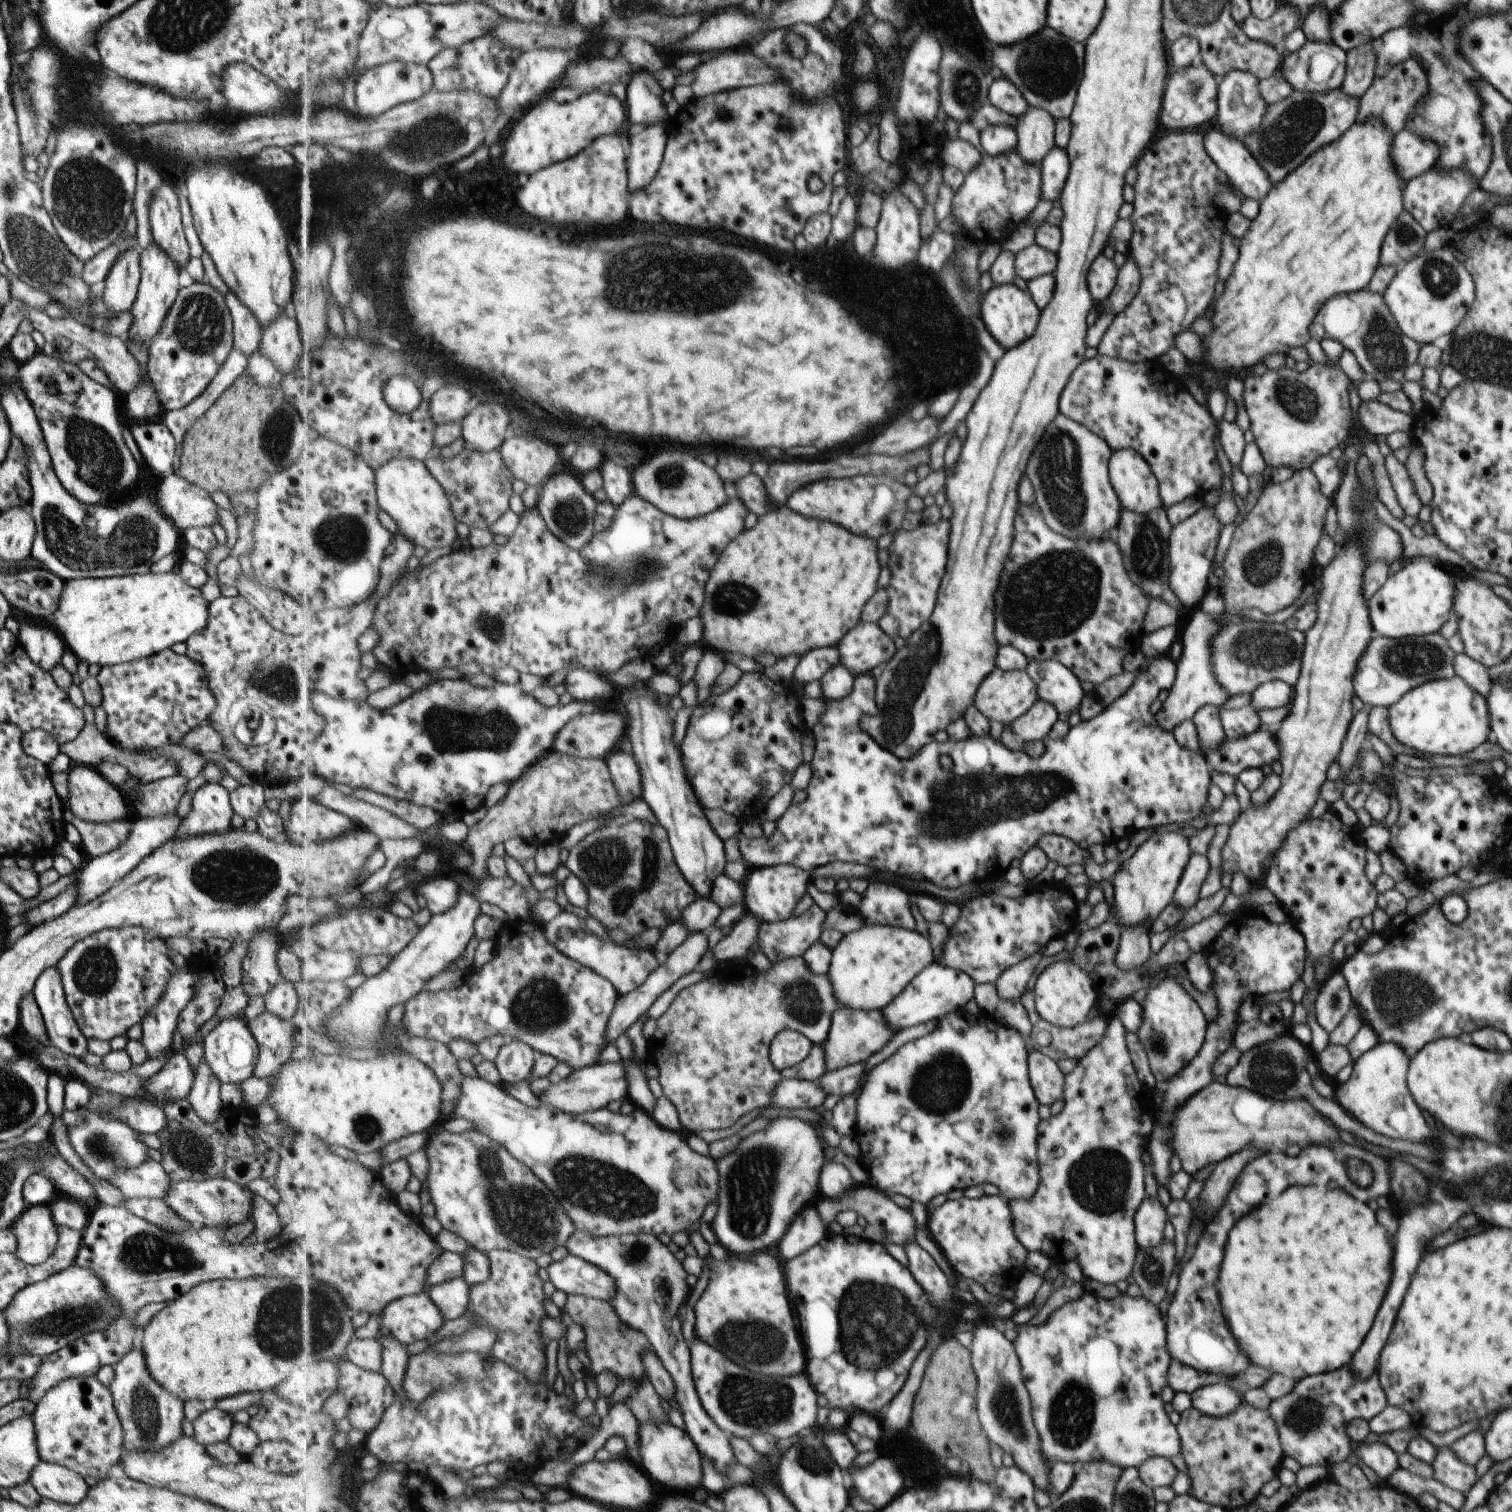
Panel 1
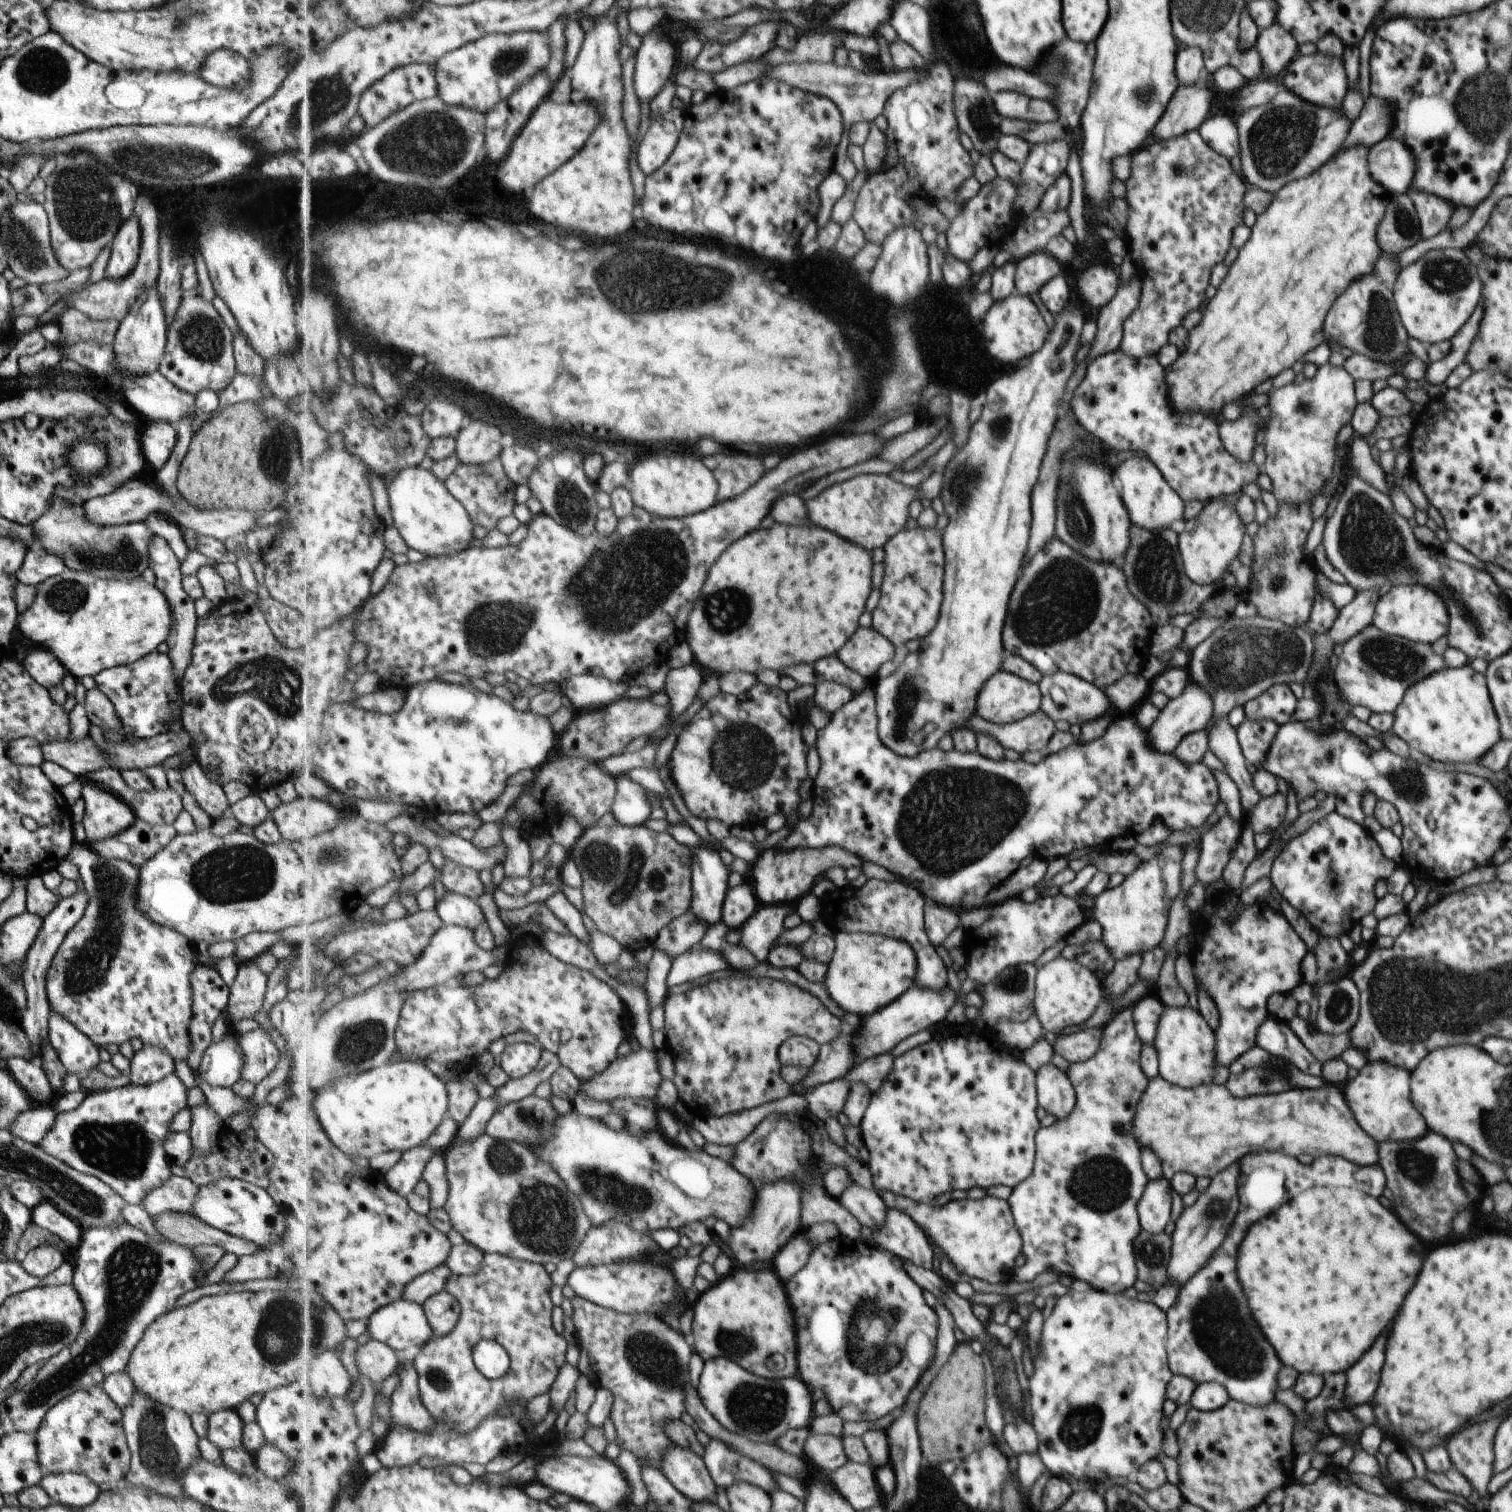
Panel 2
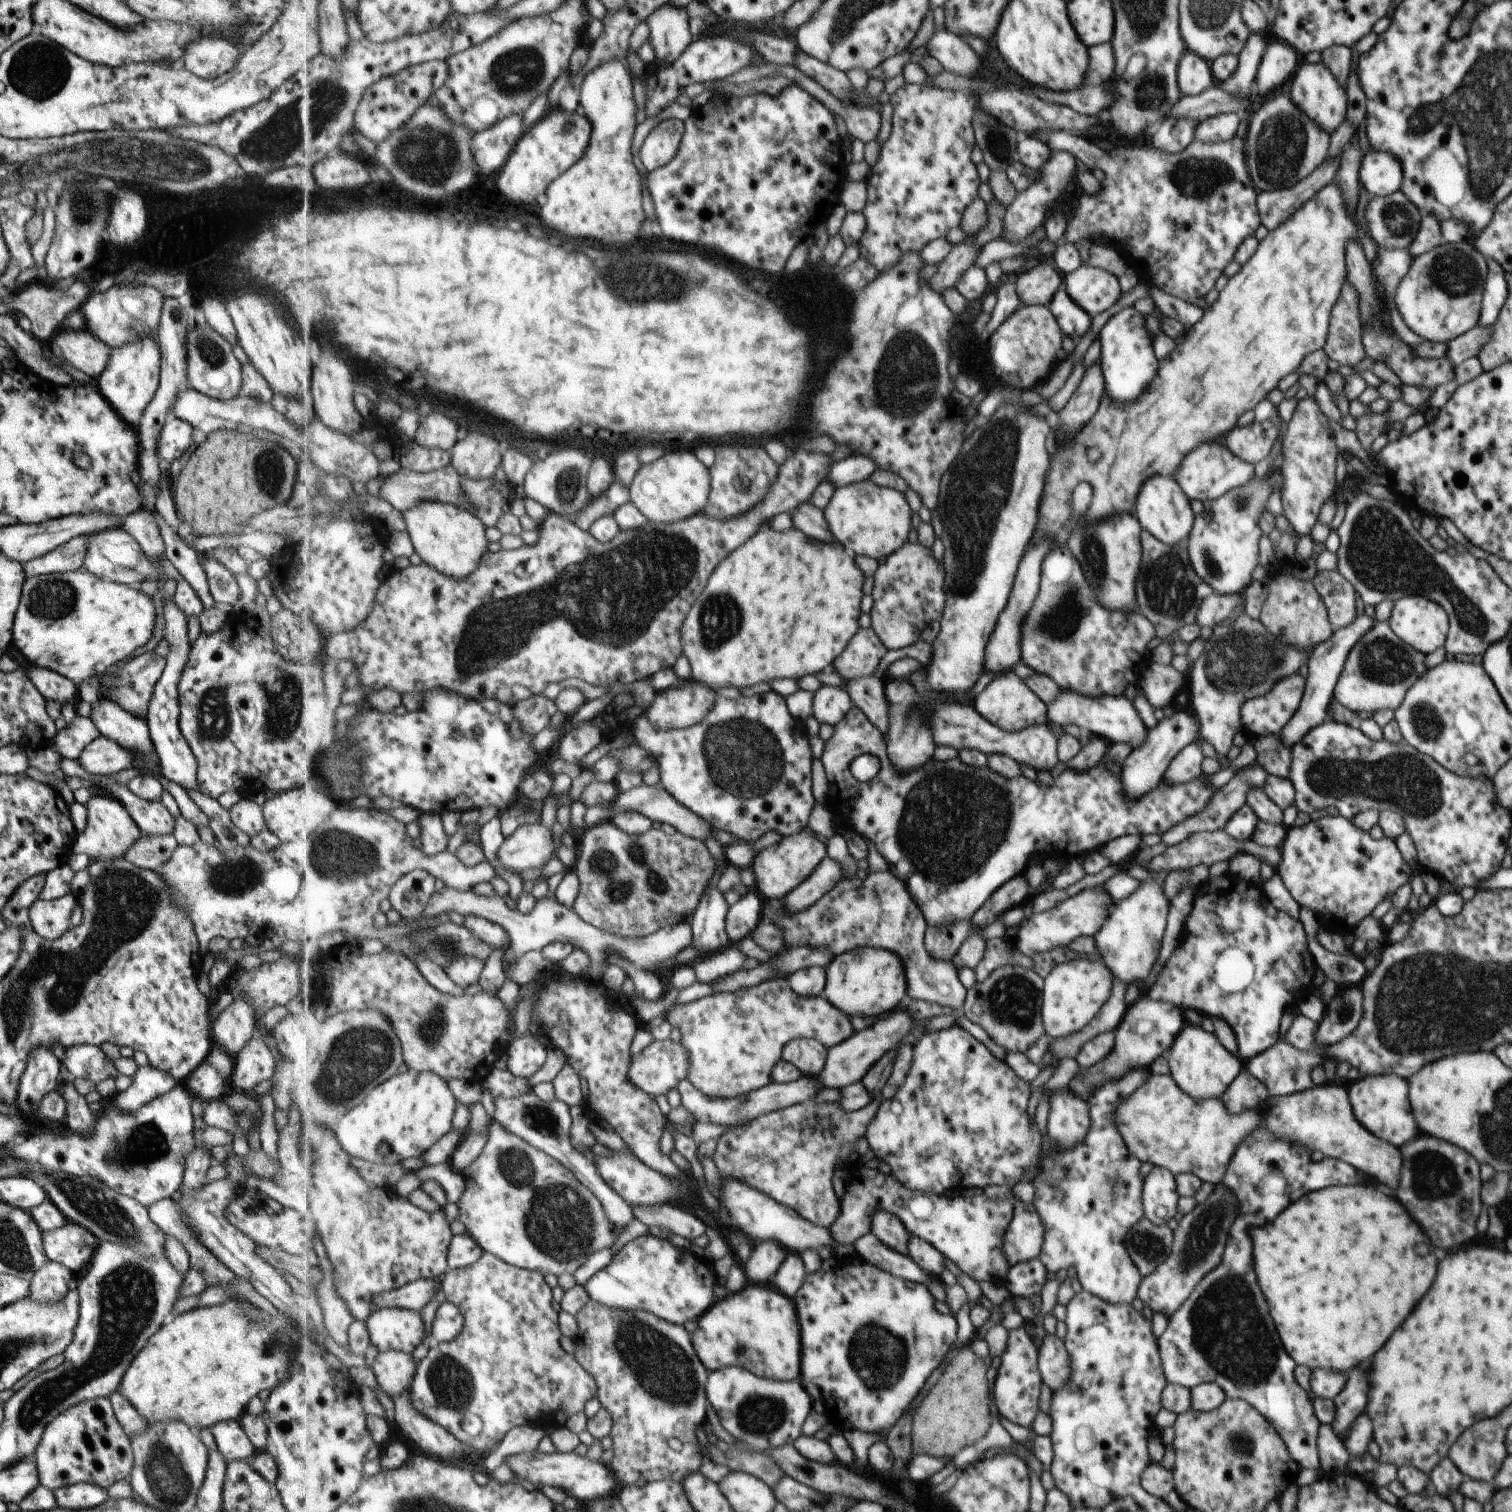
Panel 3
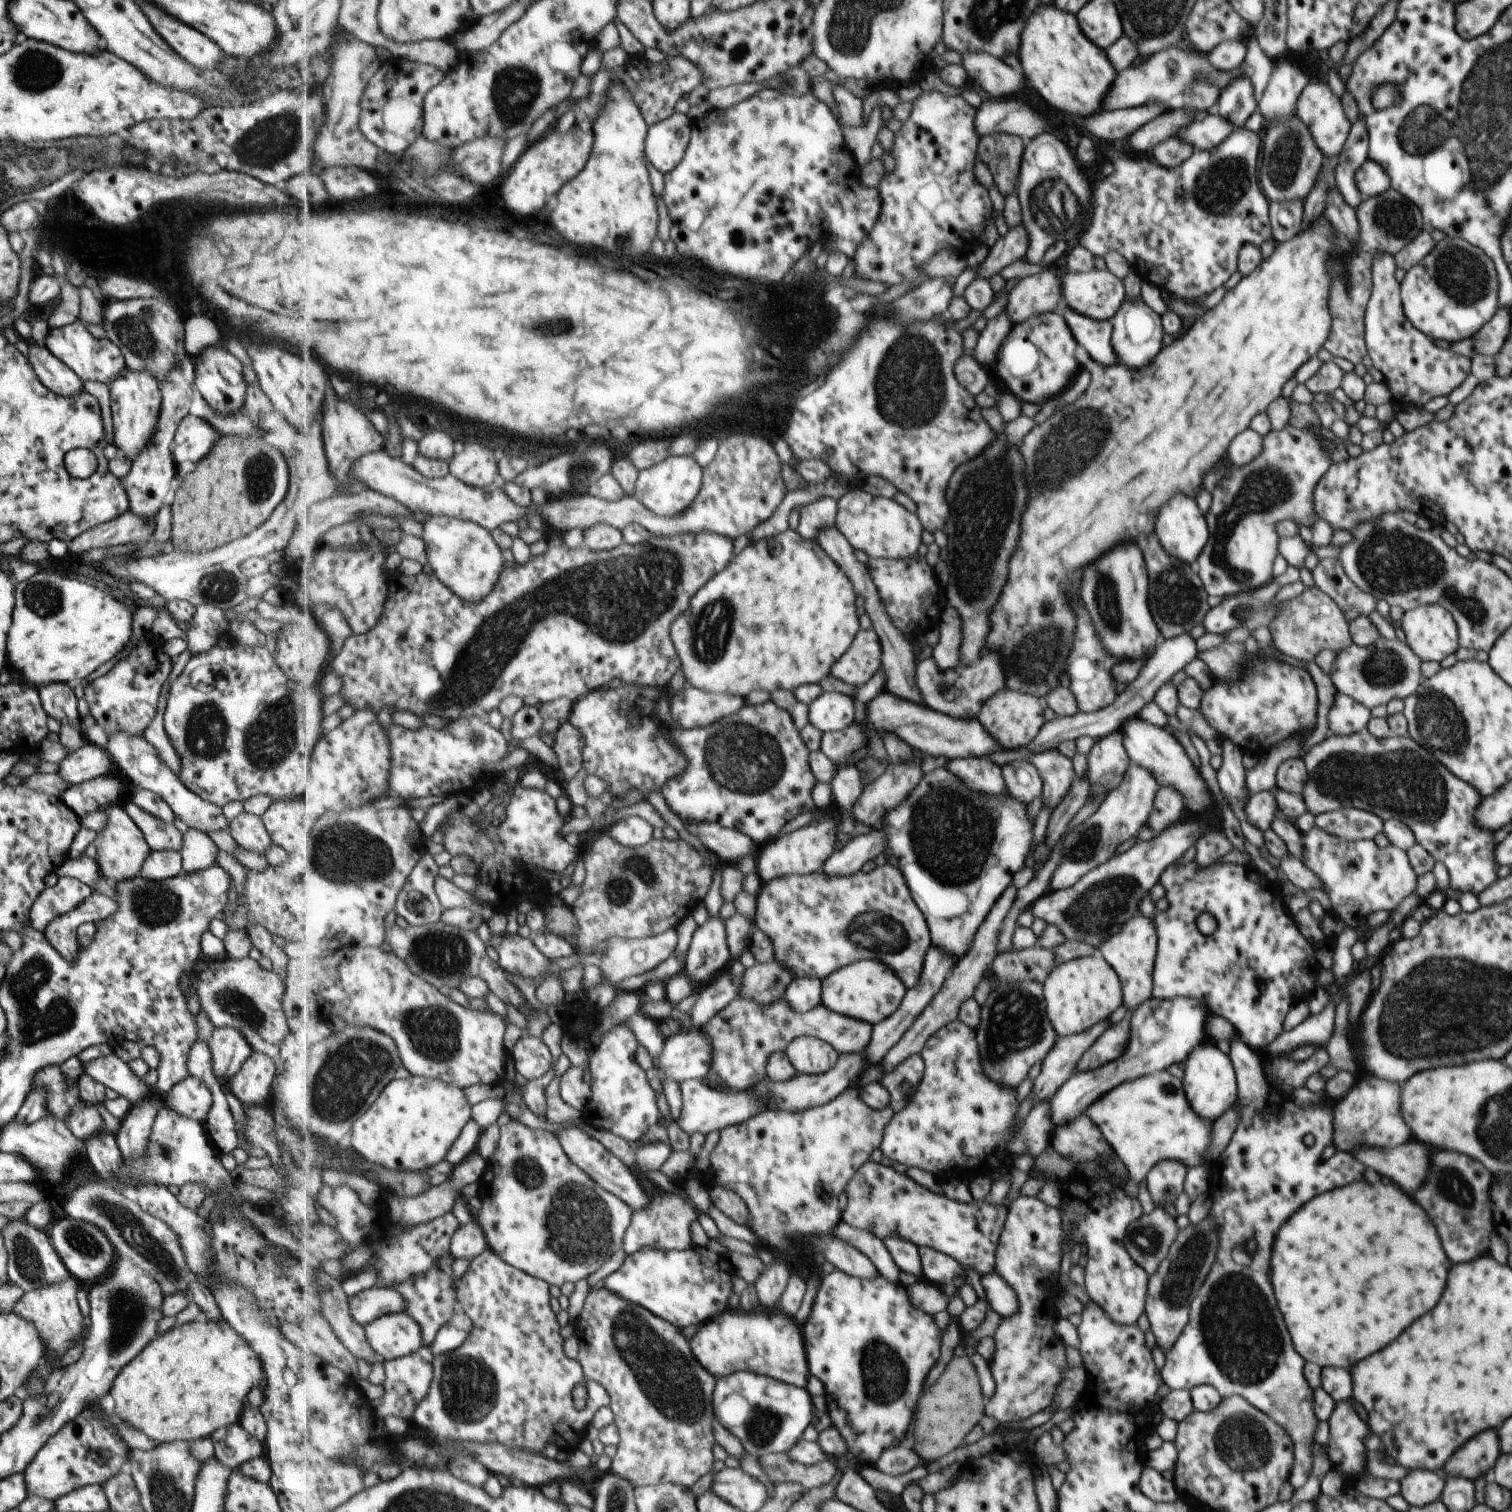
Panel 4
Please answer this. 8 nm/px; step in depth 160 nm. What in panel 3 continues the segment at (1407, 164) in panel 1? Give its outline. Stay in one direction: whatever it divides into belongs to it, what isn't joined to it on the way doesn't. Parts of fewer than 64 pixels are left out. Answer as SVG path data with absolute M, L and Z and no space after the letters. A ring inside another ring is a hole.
M1367 151L1360 160L1358 182L1369 197L1384 197L1399 191L1402 172L1400 162L1388 152Z

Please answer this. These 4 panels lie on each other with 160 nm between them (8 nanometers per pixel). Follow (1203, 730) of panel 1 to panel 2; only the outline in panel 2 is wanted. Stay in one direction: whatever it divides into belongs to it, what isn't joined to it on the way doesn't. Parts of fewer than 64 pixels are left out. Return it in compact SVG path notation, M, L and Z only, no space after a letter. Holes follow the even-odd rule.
M1222 717L1213 727L1205 728L1208 738L1208 749L1221 761L1224 771L1238 788L1240 807L1244 813L1260 801L1260 794L1252 783L1252 774L1245 769L1245 759L1242 755L1235 731Z

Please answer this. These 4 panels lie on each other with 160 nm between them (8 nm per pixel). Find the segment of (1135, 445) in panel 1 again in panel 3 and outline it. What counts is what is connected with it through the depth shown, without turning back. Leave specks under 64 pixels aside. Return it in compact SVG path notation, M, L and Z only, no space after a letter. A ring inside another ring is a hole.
M1132 306L1125 307L1112 315L1098 332L1097 338L1100 342L1098 365L1100 366L1104 382L1103 395L1113 396L1115 402L1133 402L1137 398L1137 394L1141 394L1141 390L1145 390L1145 386L1149 384L1149 380L1155 376L1157 360L1153 356L1153 348L1151 347L1152 338L1146 329L1145 320L1146 318L1133 309ZM1219 442L1219 444L1205 444L1205 448L1197 448L1197 452L1193 452L1189 460L1185 460L1185 468L1177 472L1175 480L1187 496L1203 502L1223 495L1230 488L1244 485L1252 476L1253 465L1239 460L1229 452L1223 442Z

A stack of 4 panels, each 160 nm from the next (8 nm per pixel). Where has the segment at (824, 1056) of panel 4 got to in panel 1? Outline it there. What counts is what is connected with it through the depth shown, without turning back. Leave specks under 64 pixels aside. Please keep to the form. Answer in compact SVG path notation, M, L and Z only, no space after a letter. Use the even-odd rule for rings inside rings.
M785 1030L773 1040L770 1059L773 1066L782 1072L804 1062L811 1054L814 1043L801 1032Z

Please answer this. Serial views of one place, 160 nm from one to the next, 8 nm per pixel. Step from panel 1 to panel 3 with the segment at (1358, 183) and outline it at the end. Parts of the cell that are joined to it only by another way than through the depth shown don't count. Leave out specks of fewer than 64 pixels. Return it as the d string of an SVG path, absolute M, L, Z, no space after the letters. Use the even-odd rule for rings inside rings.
M1333 183L1323 186L1317 194L1319 204L1317 196L1311 198L1287 220L1287 224L1281 224L1279 230L1269 232L1265 240L1259 242L1255 256L1251 256L1245 266L1240 266L1239 272L1227 279L1226 285L1218 292L1217 300L1181 338L1183 342L1179 342L1173 352L1159 362L1155 378L1137 400L1115 404L1109 402L1107 395L1102 395L1093 416L1068 438L1065 452L1055 452L1056 444L1051 439L1047 441L1050 466L1044 476L1044 490L1040 496L1041 512L1037 512L1036 516L1037 532L1032 534L1035 540L1045 538L1049 532L1055 534L1053 540L1059 546L1069 540L1071 534L1059 532L1059 526L1063 528L1063 520L1071 510L1069 498L1079 482L1087 482L1093 490L1093 502L1089 502L1085 518L1103 520L1113 514L1131 512L1141 488L1139 482L1155 474L1173 478L1187 452L1201 442L1215 440L1217 436L1229 432L1243 412L1251 410L1271 392L1271 388L1276 388L1279 378L1295 373L1307 353L1323 348L1327 342L1331 310L1345 280L1345 242L1355 238L1355 228L1343 210L1341 192ZM1089 446L1099 450L1099 460L1087 460Z

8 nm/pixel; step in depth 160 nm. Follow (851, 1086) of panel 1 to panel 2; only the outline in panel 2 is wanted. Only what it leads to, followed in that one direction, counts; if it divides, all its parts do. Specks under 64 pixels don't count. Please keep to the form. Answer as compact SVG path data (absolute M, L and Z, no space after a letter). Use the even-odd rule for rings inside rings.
M885 1053L879 1056L876 1056L875 1059L866 1060L863 1063L857 1064L853 1067L852 1070L848 1073L847 1080L852 1082L852 1086L858 1082L866 1082L869 1085L869 1088L874 1093L878 1091L885 1082L885 1079L888 1078L894 1067L896 1066L896 1057L893 1054Z

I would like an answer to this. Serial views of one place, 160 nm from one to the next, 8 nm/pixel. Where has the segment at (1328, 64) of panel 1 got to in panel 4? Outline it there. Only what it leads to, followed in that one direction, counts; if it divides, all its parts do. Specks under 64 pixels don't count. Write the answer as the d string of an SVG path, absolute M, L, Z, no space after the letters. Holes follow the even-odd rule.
M1309 79L1299 93L1294 108L1297 110L1294 112L1294 116L1308 125L1316 147L1323 153L1324 158L1337 158L1349 135L1349 122L1345 120L1345 114L1341 110L1341 102L1337 100L1337 96L1331 94L1331 90L1327 88L1327 83Z

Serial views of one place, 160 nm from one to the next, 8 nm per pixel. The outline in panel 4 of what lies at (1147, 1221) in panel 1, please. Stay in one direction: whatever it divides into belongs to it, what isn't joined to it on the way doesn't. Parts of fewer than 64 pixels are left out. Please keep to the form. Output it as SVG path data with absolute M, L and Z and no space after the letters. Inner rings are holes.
M1164 1160L1155 1164L1148 1171L1146 1189L1155 1207L1174 1204L1175 1198L1183 1192L1183 1184L1187 1176L1185 1164L1178 1160Z

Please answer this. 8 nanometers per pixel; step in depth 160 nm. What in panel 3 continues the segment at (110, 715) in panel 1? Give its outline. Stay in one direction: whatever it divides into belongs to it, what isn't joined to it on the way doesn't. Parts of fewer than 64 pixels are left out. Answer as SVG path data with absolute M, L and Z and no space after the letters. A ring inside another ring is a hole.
M149 651L133 658L115 673L102 677L99 682L112 686L108 693L111 702L144 720L148 700L164 664L165 658Z

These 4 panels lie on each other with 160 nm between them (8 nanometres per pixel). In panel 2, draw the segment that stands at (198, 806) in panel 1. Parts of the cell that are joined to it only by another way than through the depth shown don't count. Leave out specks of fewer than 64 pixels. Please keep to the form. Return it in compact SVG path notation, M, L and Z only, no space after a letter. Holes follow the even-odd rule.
M195 758L193 762L189 762L179 770L184 790L195 799L201 810L209 815L211 820L215 821L221 815L228 815L229 805L223 789L202 771Z

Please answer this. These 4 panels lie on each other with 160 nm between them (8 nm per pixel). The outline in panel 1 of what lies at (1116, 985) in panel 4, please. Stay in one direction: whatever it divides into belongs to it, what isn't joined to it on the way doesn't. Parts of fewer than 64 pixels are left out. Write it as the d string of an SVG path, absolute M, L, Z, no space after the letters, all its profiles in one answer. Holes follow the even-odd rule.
M1067 960L1052 962L1049 966L1040 968L1031 991L1035 1012L1039 1015L1039 1019L1061 1028L1076 1027L1079 1022L1083 1022L1081 1018L1085 1018L1091 1006L1095 1004L1095 992L1091 988L1089 976L1083 974L1083 970Z

